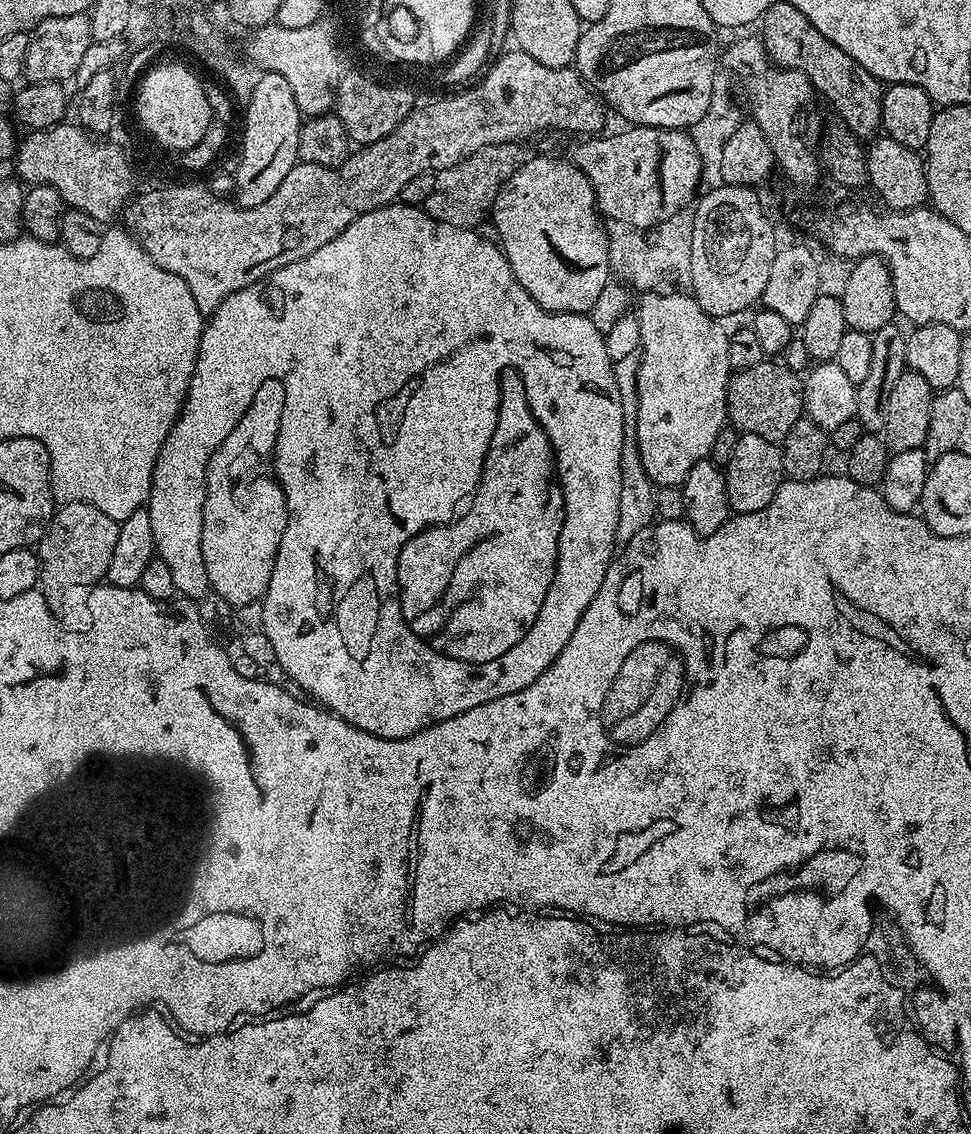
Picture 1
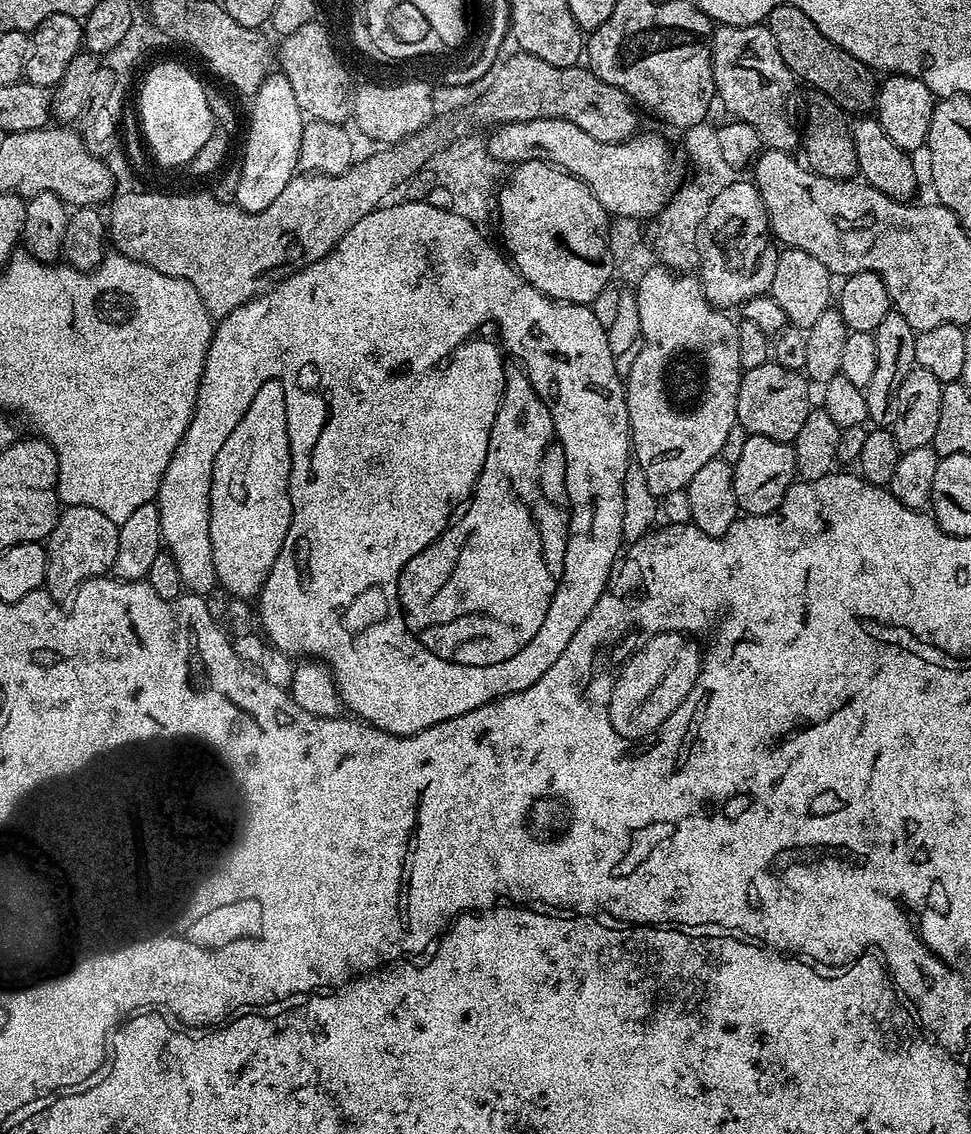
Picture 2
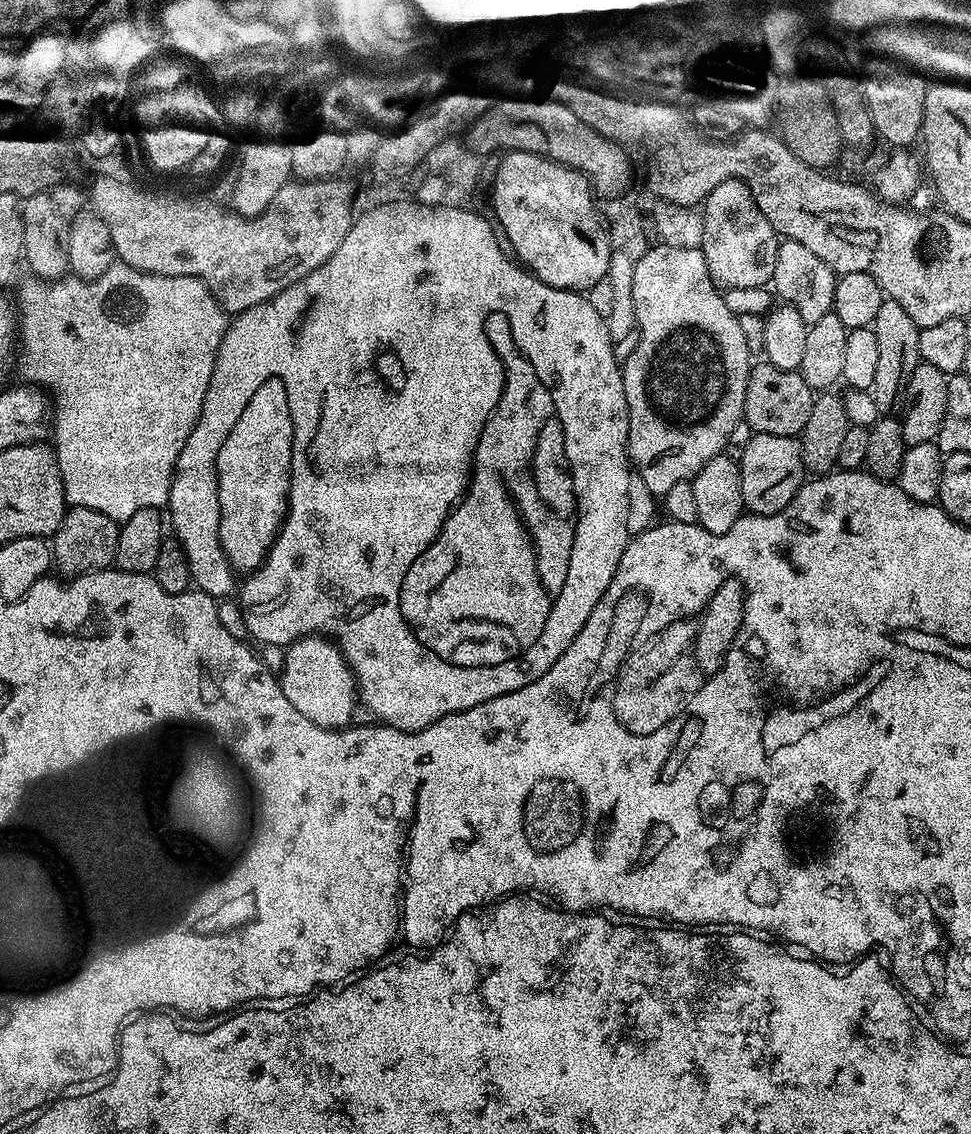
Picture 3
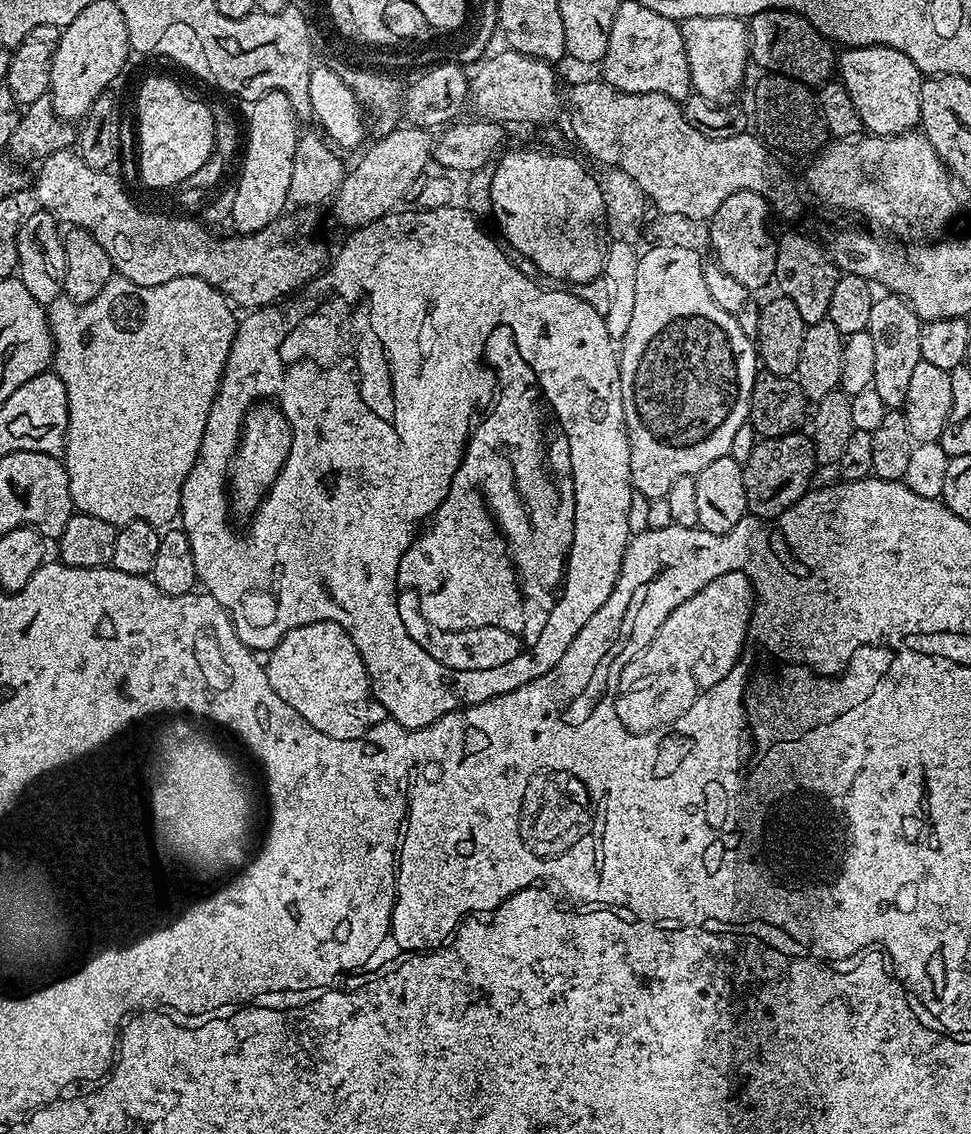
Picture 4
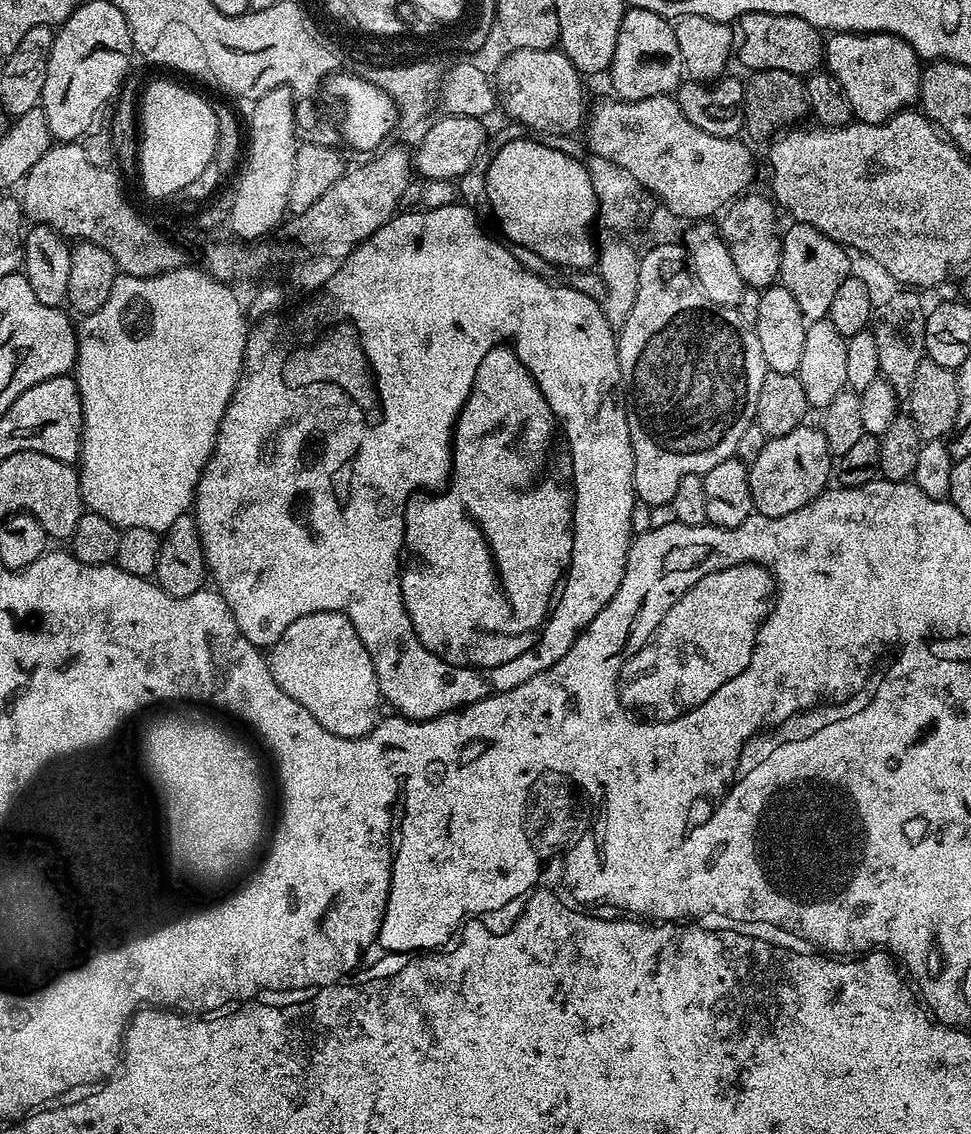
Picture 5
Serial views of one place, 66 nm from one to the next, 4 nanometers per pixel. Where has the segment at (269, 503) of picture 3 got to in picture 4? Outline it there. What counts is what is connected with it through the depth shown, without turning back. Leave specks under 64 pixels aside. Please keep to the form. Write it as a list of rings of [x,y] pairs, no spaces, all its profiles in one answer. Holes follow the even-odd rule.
[[[262,402],[253,405],[241,425],[241,437],[228,468],[228,499],[238,514],[255,513],[273,482],[277,480],[292,445],[292,431],[277,405]]]

